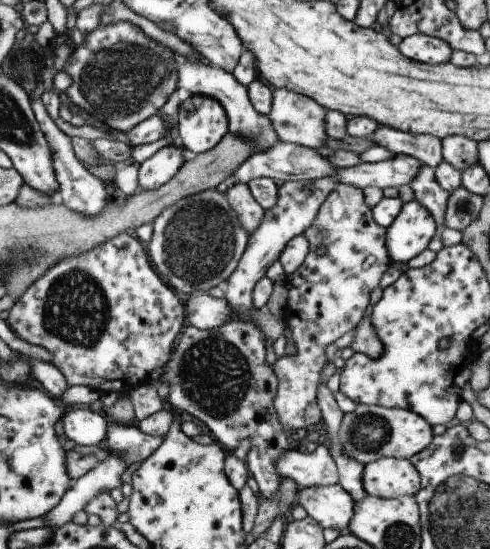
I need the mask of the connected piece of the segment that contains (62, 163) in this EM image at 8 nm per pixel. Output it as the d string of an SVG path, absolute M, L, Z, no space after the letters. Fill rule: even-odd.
M32 99L31 102L32 109L34 111L35 118L52 149L52 161L54 161L54 173L56 173L56 181L60 185L60 191L58 193L58 200L61 200L68 209L80 213L80 215L98 215L104 211L104 207L108 204L111 198L106 192L105 183L98 177L94 176L90 171L84 166L84 164L76 157L74 149L72 147L72 141L66 133L56 126L56 123L52 120L52 117L48 115L44 103L41 99Z

